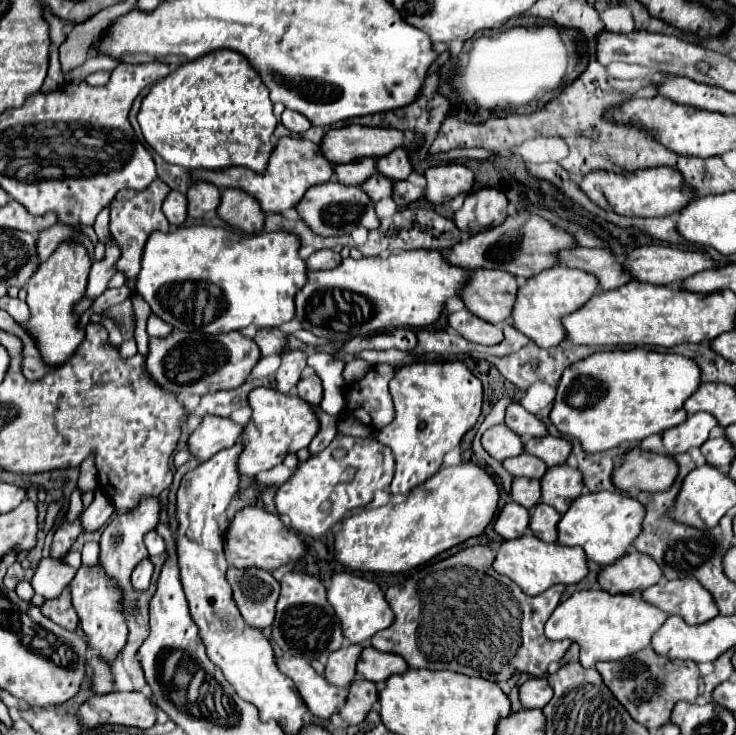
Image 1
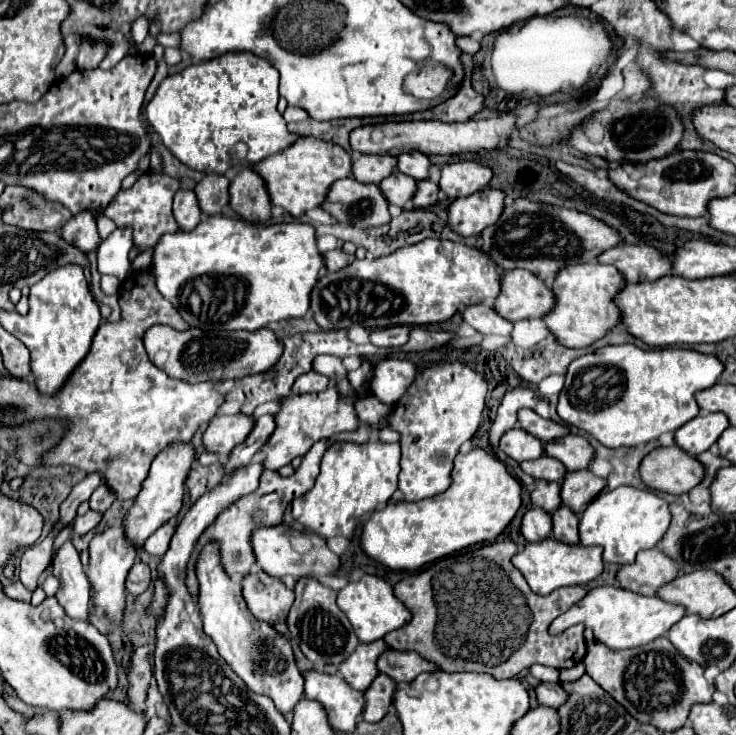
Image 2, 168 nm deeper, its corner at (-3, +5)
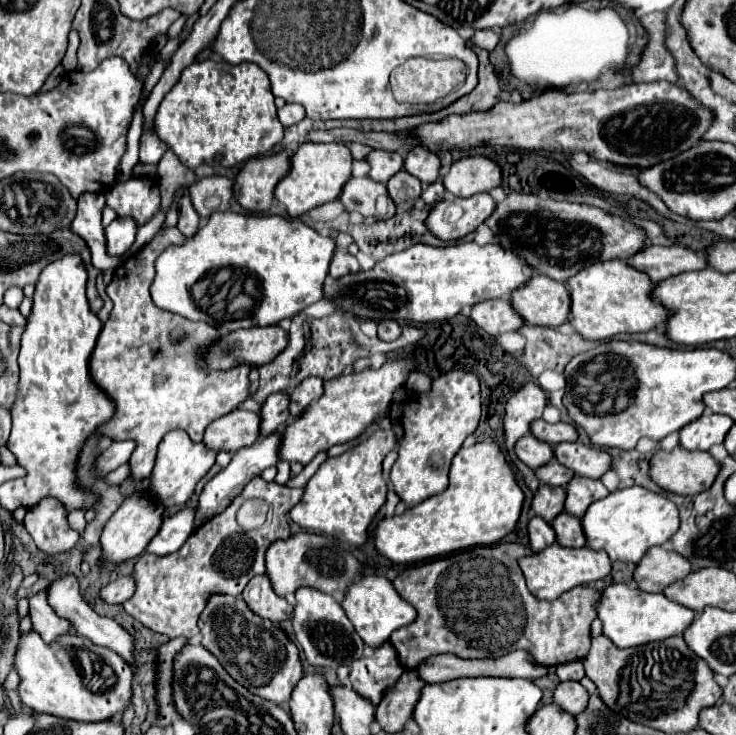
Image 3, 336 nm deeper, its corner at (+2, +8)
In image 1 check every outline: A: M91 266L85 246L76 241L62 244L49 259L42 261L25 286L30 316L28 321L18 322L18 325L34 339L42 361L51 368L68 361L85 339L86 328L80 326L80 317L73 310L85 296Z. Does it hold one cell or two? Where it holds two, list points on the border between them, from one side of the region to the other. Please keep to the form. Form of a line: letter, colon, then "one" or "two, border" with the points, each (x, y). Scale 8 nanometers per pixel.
A: one

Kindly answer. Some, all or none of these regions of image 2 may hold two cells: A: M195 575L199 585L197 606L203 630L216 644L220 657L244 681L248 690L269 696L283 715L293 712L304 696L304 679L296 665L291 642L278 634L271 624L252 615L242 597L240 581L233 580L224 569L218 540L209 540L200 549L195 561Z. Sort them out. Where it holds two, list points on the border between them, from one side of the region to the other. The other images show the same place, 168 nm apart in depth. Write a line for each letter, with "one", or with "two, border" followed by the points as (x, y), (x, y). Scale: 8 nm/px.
A: one

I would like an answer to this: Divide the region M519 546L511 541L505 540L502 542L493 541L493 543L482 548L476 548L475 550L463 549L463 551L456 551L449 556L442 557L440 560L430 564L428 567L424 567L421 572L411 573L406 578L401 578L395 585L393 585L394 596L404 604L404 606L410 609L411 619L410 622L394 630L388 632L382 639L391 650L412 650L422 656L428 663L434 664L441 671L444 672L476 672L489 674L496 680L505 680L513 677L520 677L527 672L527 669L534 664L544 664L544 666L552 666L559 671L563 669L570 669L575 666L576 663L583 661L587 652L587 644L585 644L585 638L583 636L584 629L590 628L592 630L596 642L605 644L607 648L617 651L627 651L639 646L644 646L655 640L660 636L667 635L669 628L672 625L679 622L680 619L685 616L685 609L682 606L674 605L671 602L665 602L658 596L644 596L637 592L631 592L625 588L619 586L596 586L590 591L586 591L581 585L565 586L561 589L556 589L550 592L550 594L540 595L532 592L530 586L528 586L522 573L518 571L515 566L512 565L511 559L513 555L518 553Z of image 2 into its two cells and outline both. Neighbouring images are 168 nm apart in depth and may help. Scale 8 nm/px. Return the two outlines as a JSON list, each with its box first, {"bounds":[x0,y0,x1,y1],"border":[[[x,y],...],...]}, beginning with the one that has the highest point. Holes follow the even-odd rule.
[{"bounds":[382,541,587,680],"border":[[[511,541],[493,543],[475,550],[463,549],[424,567],[421,572],[411,573],[393,585],[394,596],[410,609],[410,622],[388,632],[382,639],[391,650],[412,650],[428,663],[444,672],[476,672],[489,674],[496,680],[520,677],[534,664],[552,666],[559,671],[570,669],[583,661],[587,652],[584,625],[570,626],[557,635],[548,632],[549,624],[582,600],[587,591],[581,585],[565,586],[550,594],[532,592],[522,573],[512,565],[513,555],[519,546]]]},{"bounds":[548,586,685,651],"border":[[[596,586],[587,591],[582,600],[552,620],[548,632],[557,635],[574,625],[584,625],[592,630],[596,642],[607,648],[627,651],[644,646],[660,636],[667,635],[669,628],[685,616],[682,606],[665,602],[658,596],[644,596],[619,586]]]}]

